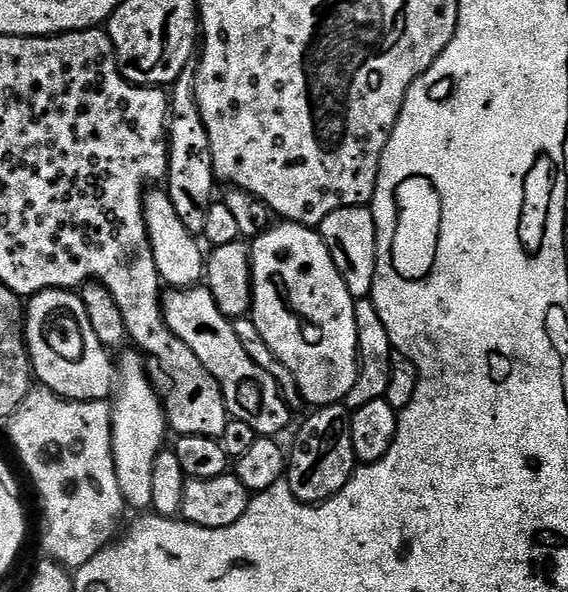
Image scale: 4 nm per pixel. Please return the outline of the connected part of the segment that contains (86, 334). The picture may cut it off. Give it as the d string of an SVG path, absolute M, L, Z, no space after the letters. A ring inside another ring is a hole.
M47 288L37 296L31 297L26 304L26 323L24 335L28 342L28 357L32 359L35 379L43 387L50 389L64 400L108 400L118 384L118 368L111 360L109 349L98 342L86 306L75 291L62 288Z

